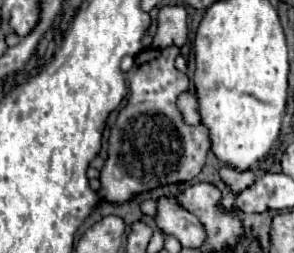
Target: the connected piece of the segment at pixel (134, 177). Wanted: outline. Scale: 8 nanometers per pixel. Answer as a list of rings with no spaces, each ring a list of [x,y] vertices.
[[[166,47],[166,49],[144,49],[134,57],[134,67],[126,73],[130,83],[130,97],[126,107],[120,111],[108,139],[108,159],[104,163],[104,169],[100,173],[102,189],[98,195],[112,203],[126,203],[136,193],[180,183],[180,181],[192,181],[204,167],[206,153],[210,151],[210,137],[208,129],[204,125],[186,125],[176,109],[176,99],[180,93],[188,91],[188,75],[178,71],[174,67],[174,59],[180,53],[178,47]]]

